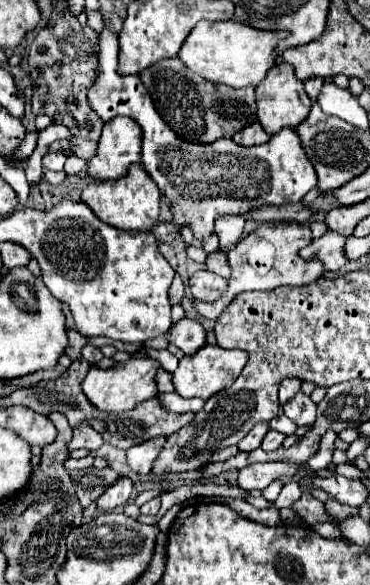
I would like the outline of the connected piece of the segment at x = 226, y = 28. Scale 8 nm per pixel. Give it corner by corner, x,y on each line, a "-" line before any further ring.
200,20
188,38
184,40
178,58
184,62
186,68
192,72
200,74
202,78
210,82
220,82
228,84
234,88
248,86
248,84
260,84
266,76
266,72
274,66
274,48
276,44
286,38
288,34
284,32
266,32
266,30
256,30
246,24
238,24
234,20
226,22
210,22
210,20

